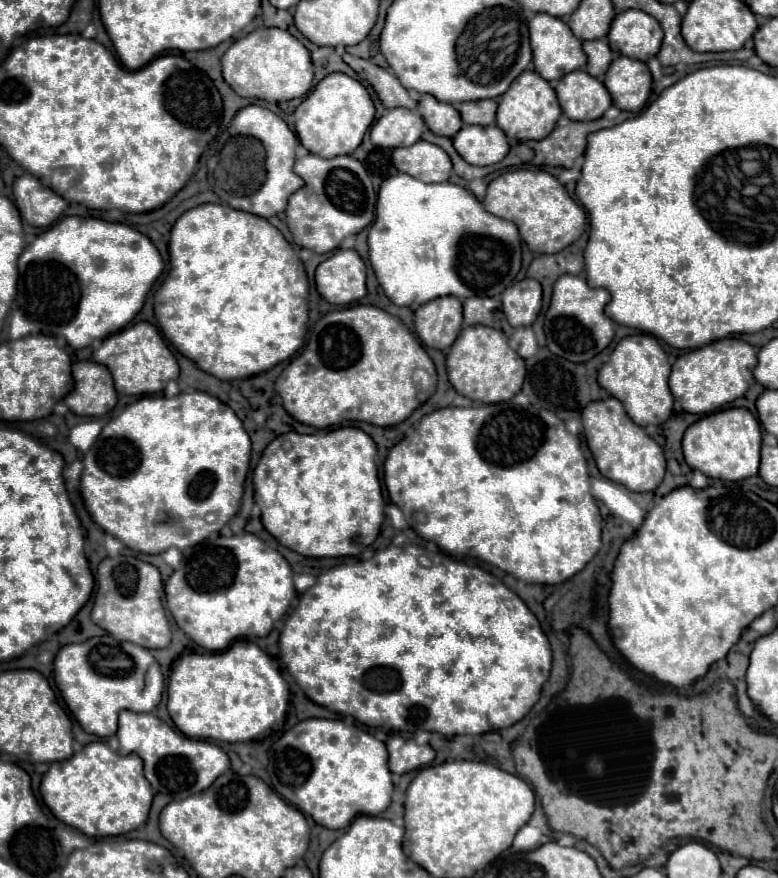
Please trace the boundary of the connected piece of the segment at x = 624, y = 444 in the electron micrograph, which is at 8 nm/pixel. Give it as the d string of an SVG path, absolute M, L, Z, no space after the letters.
M614 397L606 401L592 401L582 411L582 425L588 449L592 451L600 473L630 491L654 491L666 471L666 459L662 447L636 425Z

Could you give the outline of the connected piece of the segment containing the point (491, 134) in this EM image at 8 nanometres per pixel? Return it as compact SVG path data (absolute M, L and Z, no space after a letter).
M464 125L454 135L460 157L470 165L494 165L502 161L510 149L504 131L498 125Z

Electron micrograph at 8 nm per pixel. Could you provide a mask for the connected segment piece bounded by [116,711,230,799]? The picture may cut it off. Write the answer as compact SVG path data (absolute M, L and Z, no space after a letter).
M122 711L118 719L118 741L120 755L136 753L144 761L144 777L156 793L166 793L172 799L184 799L194 793L200 793L220 777L220 773L230 769L228 755L214 743L190 739L180 731L166 725L152 713L134 713Z

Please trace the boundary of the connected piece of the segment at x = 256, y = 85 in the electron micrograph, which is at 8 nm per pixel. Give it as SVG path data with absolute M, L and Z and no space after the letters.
M262 27L230 45L222 55L222 75L240 97L280 103L308 93L314 79L314 67L308 49L296 37L284 29Z

